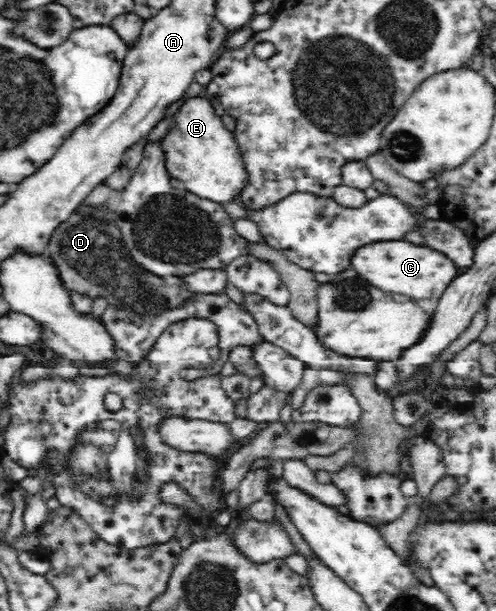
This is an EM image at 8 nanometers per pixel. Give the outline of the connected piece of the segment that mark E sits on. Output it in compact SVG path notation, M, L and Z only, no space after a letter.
M206 95L186 100L176 114L176 128L164 144L167 152L167 169L173 178L180 180L186 193L220 205L237 202L250 184L250 171L243 149L235 134L230 132L214 113Z

